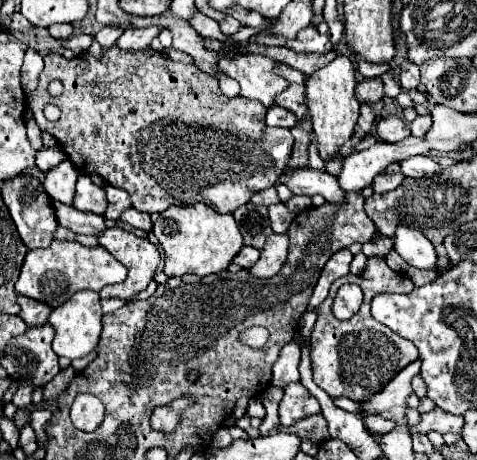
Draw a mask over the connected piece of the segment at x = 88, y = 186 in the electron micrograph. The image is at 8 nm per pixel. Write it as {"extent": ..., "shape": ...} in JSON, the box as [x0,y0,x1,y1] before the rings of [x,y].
{"extent":[73,173,107,215],"shape":[[[79,173],[73,207],[79,209],[79,211],[91,211],[91,213],[103,215],[103,211],[105,211],[105,207],[107,207],[107,199],[105,199],[103,187],[97,187],[97,185],[91,181],[89,175]]]}

